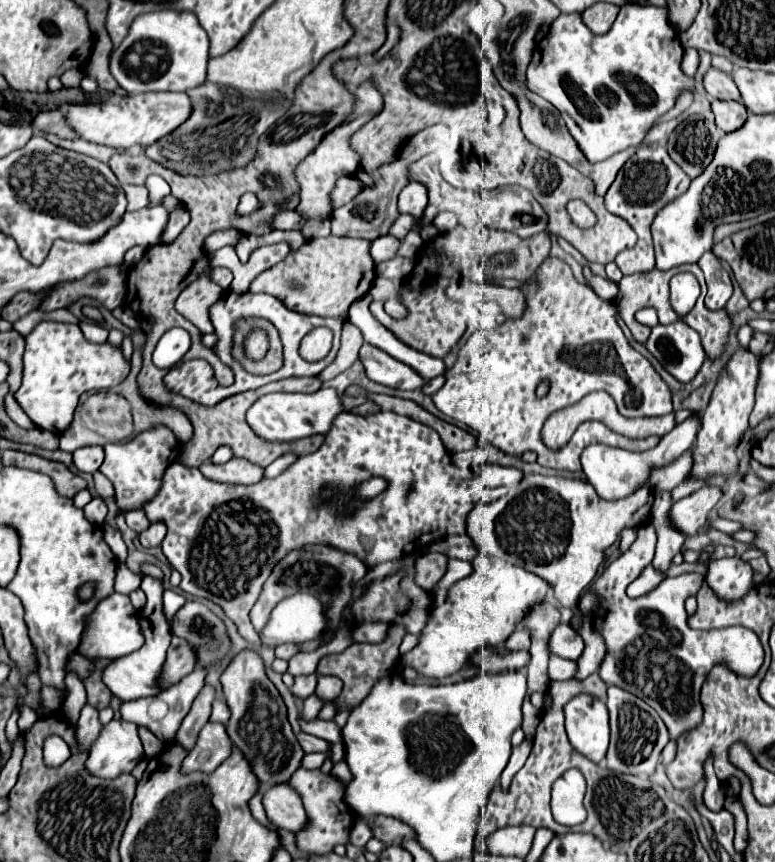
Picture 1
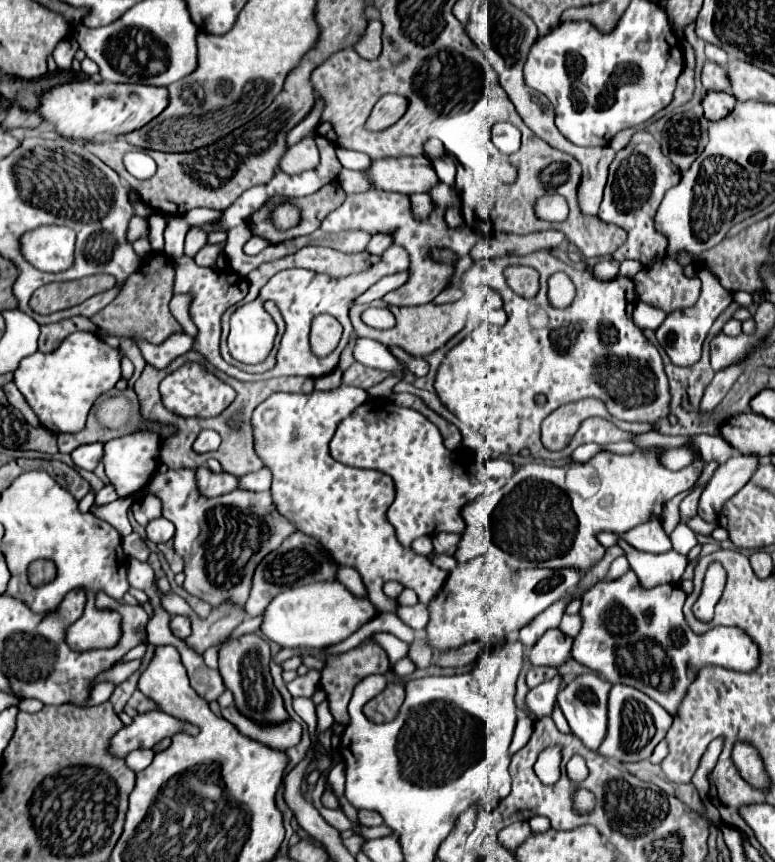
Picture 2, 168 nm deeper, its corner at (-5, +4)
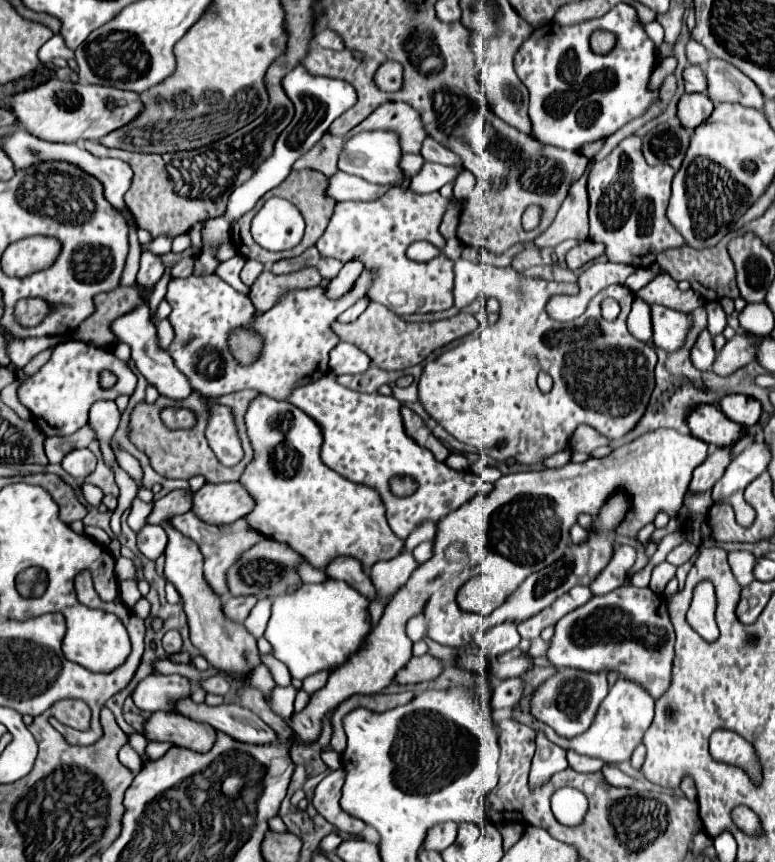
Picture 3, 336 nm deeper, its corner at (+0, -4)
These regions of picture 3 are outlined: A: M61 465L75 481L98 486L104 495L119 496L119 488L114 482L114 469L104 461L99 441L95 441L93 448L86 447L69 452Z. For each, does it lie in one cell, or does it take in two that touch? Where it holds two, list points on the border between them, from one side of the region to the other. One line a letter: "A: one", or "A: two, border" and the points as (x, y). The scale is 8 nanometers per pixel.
A: two, border (92, 448), (96, 464), (85, 480)

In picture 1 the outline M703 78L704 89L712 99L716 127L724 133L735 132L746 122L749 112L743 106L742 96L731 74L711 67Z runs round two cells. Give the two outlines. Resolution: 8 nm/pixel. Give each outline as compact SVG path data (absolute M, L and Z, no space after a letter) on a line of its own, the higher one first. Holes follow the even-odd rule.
M711 67L706 71L703 78L704 89L712 100L741 101L742 96L739 94L738 86L735 85L731 74Z
M713 99L711 101L711 110L713 110L715 116L716 127L724 133L738 130L749 116L749 112L743 106L742 101Z

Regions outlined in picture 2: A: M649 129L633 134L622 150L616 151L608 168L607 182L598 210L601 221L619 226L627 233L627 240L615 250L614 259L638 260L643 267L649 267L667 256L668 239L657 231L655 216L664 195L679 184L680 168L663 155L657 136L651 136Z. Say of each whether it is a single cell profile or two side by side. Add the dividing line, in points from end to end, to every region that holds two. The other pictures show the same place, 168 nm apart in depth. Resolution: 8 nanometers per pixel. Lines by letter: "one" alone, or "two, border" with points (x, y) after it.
A: one

